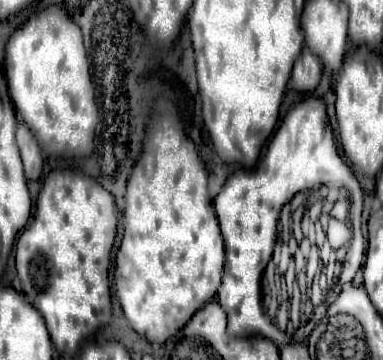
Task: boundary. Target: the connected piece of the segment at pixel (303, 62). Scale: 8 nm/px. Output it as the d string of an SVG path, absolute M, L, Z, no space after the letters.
M303 48L303 54L293 66L291 84L297 92L313 92L321 80L321 72L321 60L317 60L317 56L309 52L309 48Z

